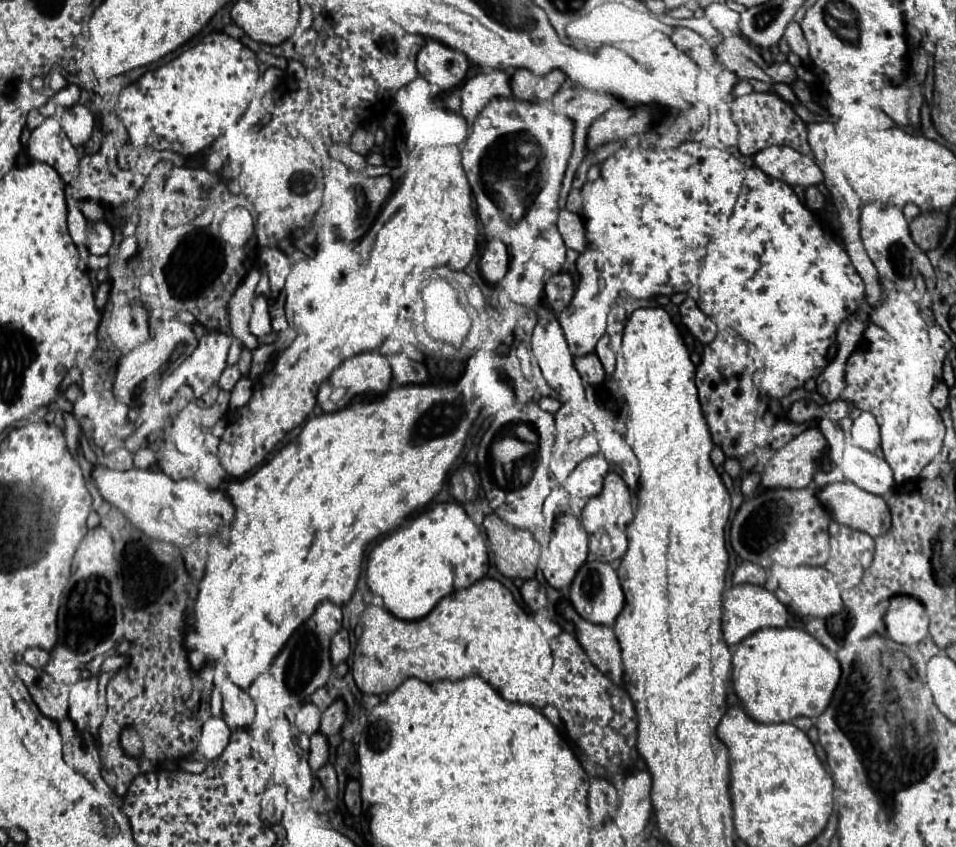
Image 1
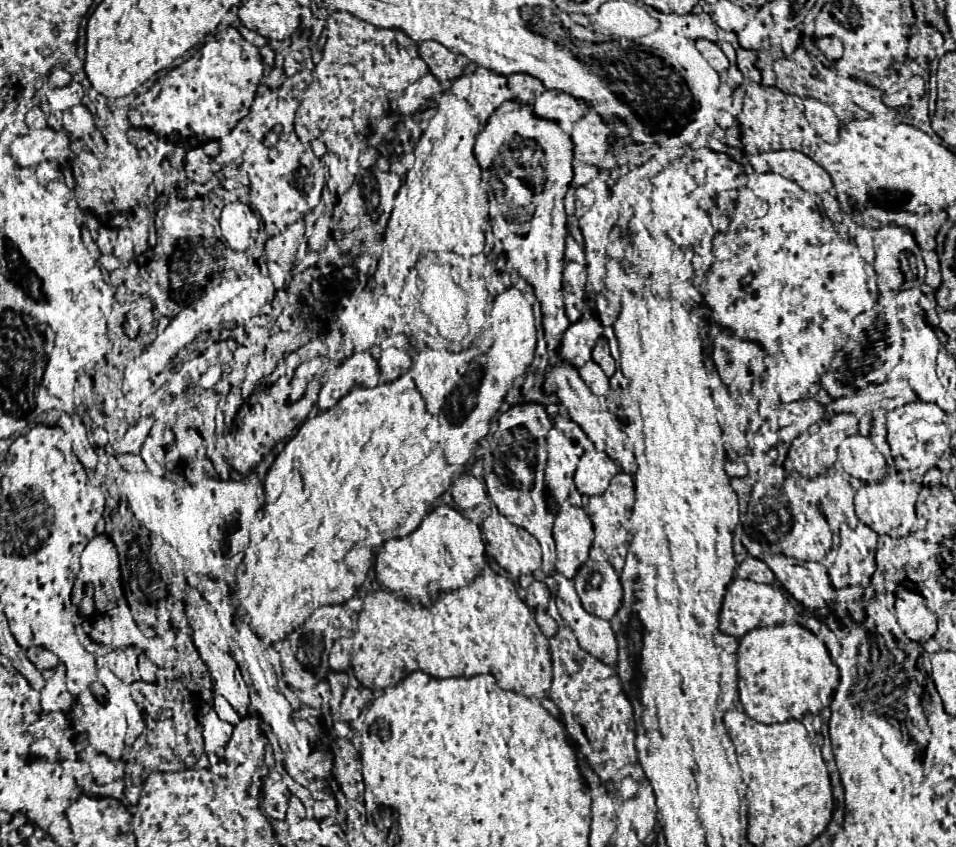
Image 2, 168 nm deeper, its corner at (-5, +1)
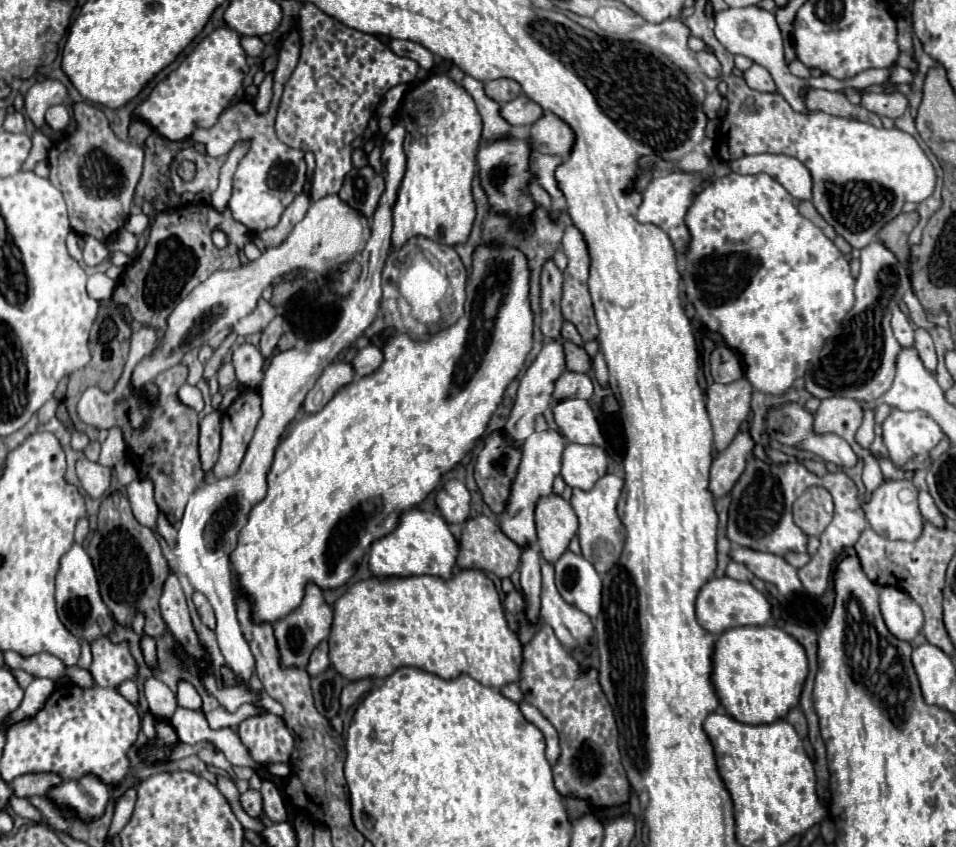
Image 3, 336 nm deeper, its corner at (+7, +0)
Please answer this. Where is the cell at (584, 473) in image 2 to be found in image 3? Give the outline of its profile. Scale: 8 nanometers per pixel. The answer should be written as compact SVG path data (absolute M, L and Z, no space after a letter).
M570 442L562 452L562 478L572 488L590 490L606 474L606 464L604 448Z

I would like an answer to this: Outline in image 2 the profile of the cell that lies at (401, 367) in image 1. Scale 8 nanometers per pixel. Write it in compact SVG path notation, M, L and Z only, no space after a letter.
M386 349L380 351L380 365L384 373L384 381L394 381L400 377L400 373L408 371L408 365L412 365L412 355L406 349Z

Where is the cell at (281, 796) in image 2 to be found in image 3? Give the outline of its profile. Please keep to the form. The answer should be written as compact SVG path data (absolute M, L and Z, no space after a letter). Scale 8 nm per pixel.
M248 790L244 794L240 794L240 806L244 808L244 812L252 818L260 816L262 814L262 798L260 798L260 792L256 790Z

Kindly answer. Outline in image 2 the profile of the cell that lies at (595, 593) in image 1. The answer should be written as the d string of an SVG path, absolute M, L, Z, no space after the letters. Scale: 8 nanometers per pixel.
M584 561L574 577L572 583L580 595L582 607L600 617L600 619L614 619L618 605L620 605L620 581L616 571L606 561Z

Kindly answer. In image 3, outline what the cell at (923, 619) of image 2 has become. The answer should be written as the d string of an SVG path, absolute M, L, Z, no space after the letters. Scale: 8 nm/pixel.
M894 586L880 588L880 610L888 630L898 640L910 642L922 630L922 622L924 622L922 608L910 598L908 592L900 588Z

